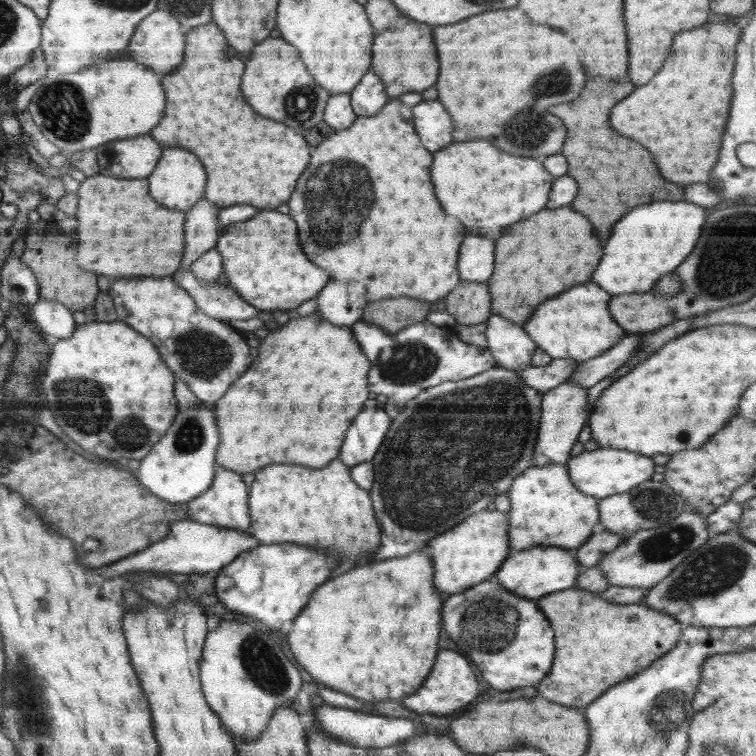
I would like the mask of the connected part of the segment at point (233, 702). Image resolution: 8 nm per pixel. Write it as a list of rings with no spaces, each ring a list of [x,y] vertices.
[[[242,618],[242,622],[221,622],[208,632],[199,677],[208,707],[222,719],[224,727],[234,737],[236,750],[240,750],[242,741],[260,737],[276,709],[295,701],[302,678],[280,646],[270,642],[266,626],[246,618]]]

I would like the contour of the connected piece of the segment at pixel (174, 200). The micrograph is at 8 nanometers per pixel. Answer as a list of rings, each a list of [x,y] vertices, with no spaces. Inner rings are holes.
[[[164,148],[162,158],[154,169],[154,174],[148,176],[150,182],[150,196],[166,208],[187,211],[202,198],[206,186],[206,170],[202,162],[184,148]]]

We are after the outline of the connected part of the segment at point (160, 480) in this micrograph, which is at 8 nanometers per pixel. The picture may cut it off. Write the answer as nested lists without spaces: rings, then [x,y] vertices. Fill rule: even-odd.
[[[198,400],[196,407],[178,411],[168,431],[151,448],[137,469],[136,476],[142,486],[153,495],[169,503],[183,503],[204,493],[214,480],[216,448],[220,444],[220,433],[216,425],[216,413],[204,401]]]

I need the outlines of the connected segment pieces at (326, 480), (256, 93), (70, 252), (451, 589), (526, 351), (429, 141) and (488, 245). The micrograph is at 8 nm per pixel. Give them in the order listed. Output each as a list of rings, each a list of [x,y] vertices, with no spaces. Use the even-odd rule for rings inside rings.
[[[338,457],[321,469],[311,469],[300,464],[270,464],[255,472],[250,486],[248,506],[251,522],[251,534],[261,544],[294,543],[312,546],[314,549],[328,548],[342,558],[342,564],[336,568],[329,580],[348,572],[358,564],[358,558],[366,558],[374,553],[381,543],[381,530],[374,516],[369,491],[358,487],[350,474],[350,468]]]
[[[282,37],[268,38],[256,44],[242,76],[242,94],[258,114],[280,120],[294,130],[308,130],[322,122],[323,112],[332,96],[314,82],[314,77],[300,60],[298,50],[284,42]]]
[[[28,234],[25,237],[24,252],[20,260],[38,279],[38,287],[40,287],[40,299],[47,301],[56,301],[62,303],[68,310],[83,311],[86,306],[93,305],[96,302],[96,294],[98,294],[98,286],[96,286],[96,274],[94,272],[86,272],[80,267],[76,256],[76,240],[74,234]],[[64,236],[68,236],[68,246],[66,242],[60,244],[60,240],[64,240]]]
[[[499,510],[476,512],[450,530],[430,540],[424,550],[432,553],[434,587],[447,597],[489,580],[510,554],[508,515]]]
[[[491,314],[486,324],[486,349],[498,366],[519,372],[531,367],[537,346],[523,326],[497,314]]]
[[[438,100],[421,101],[412,108],[413,124],[430,152],[438,152],[452,144],[452,118]]]
[[[466,236],[460,248],[458,272],[460,280],[484,283],[494,266],[494,240],[484,236]]]

